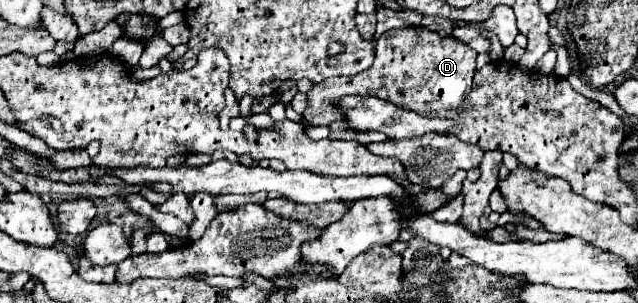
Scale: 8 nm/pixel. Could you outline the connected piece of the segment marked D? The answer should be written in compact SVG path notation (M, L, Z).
M407 27L401 31L387 31L377 41L375 63L355 77L331 77L311 87L307 93L307 109L303 117L311 125L329 125L341 119L333 103L343 95L361 95L385 99L401 109L415 113L429 113L439 109L455 109L471 91L475 75L477 53L455 37L441 37L427 27Z

